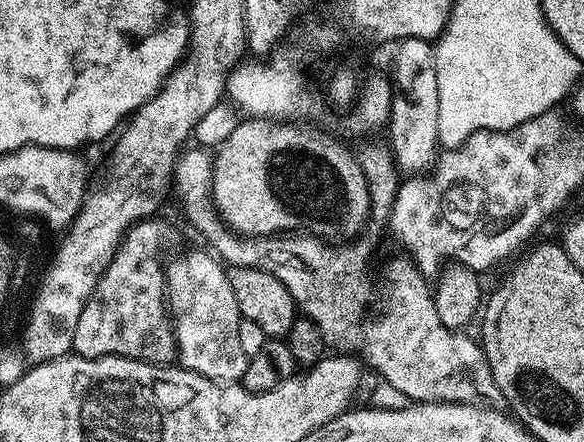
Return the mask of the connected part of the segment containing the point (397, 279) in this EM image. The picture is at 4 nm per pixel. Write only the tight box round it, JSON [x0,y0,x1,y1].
[360,256,502,407]

